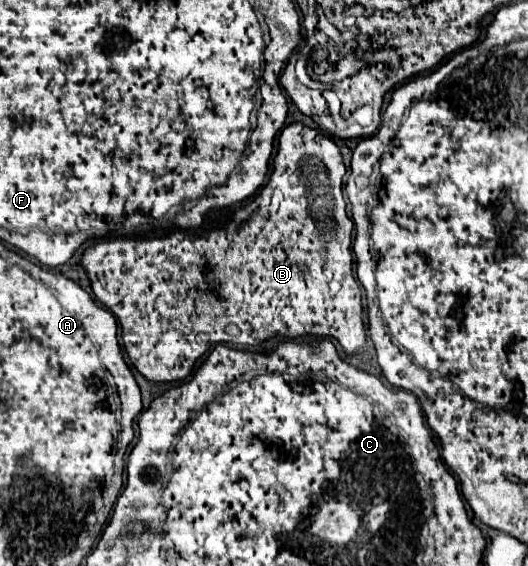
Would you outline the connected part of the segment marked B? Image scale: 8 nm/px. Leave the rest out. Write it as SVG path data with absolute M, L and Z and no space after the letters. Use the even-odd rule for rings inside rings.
M293 122L289 126L283 128L281 138L279 138L279 150L277 156L273 160L273 172L269 176L269 180L263 184L263 188L257 192L257 196L253 196L253 200L249 200L245 204L245 214L247 218L243 218L241 222L227 222L223 228L215 228L215 230L207 230L201 236L191 236L191 238L183 238L179 240L179 234L169 234L164 238L123 238L114 237L106 238L91 244L83 256L81 256L81 266L87 272L89 280L91 280L91 288L95 298L107 308L111 310L111 314L117 316L117 322L121 326L121 338L123 338L123 346L125 352L129 356L129 360L133 362L133 366L149 380L149 382L179 382L185 380L195 362L209 350L209 344L215 342L227 342L229 346L251 346L251 344L261 344L265 340L271 340L275 336L283 336L283 338L299 338L299 336L313 336L313 338L335 338L341 348L345 350L347 356L359 354L365 350L367 344L367 332L365 332L365 324L363 324L363 296L361 296L361 286L357 282L357 278L353 276L353 256L351 256L351 230L353 230L353 222L347 218L345 212L345 200L341 194L341 184L343 184L343 176L345 176L345 164L341 158L341 150L339 146L323 132L309 128L301 122ZM203 260L209 260L211 266L215 266L215 276L217 276L217 292L205 284L205 276L203 276ZM337 280L341 282L341 290L331 298L329 294L329 282Z

